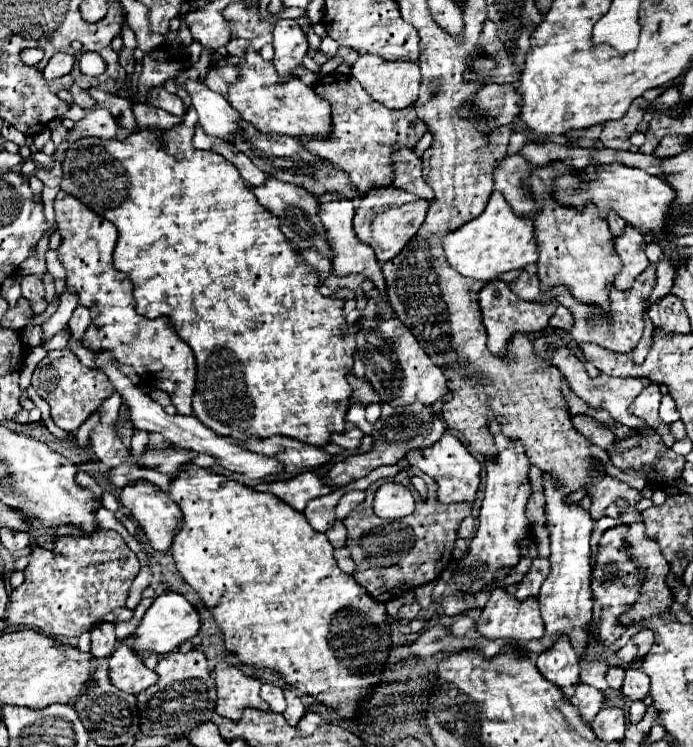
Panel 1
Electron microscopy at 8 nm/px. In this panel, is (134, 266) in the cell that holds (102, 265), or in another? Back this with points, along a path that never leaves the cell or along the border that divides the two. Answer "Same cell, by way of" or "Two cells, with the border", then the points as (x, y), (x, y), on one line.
Two cells, with the border (115, 226), (118, 230), (118, 240), (113, 252), (113, 264), (116, 269), (128, 274), (128, 277), (132, 280), (135, 306)

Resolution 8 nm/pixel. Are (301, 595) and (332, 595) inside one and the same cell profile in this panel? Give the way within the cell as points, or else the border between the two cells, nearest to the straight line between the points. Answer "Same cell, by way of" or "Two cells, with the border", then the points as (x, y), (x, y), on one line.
Same cell, by way of (318, 594)

